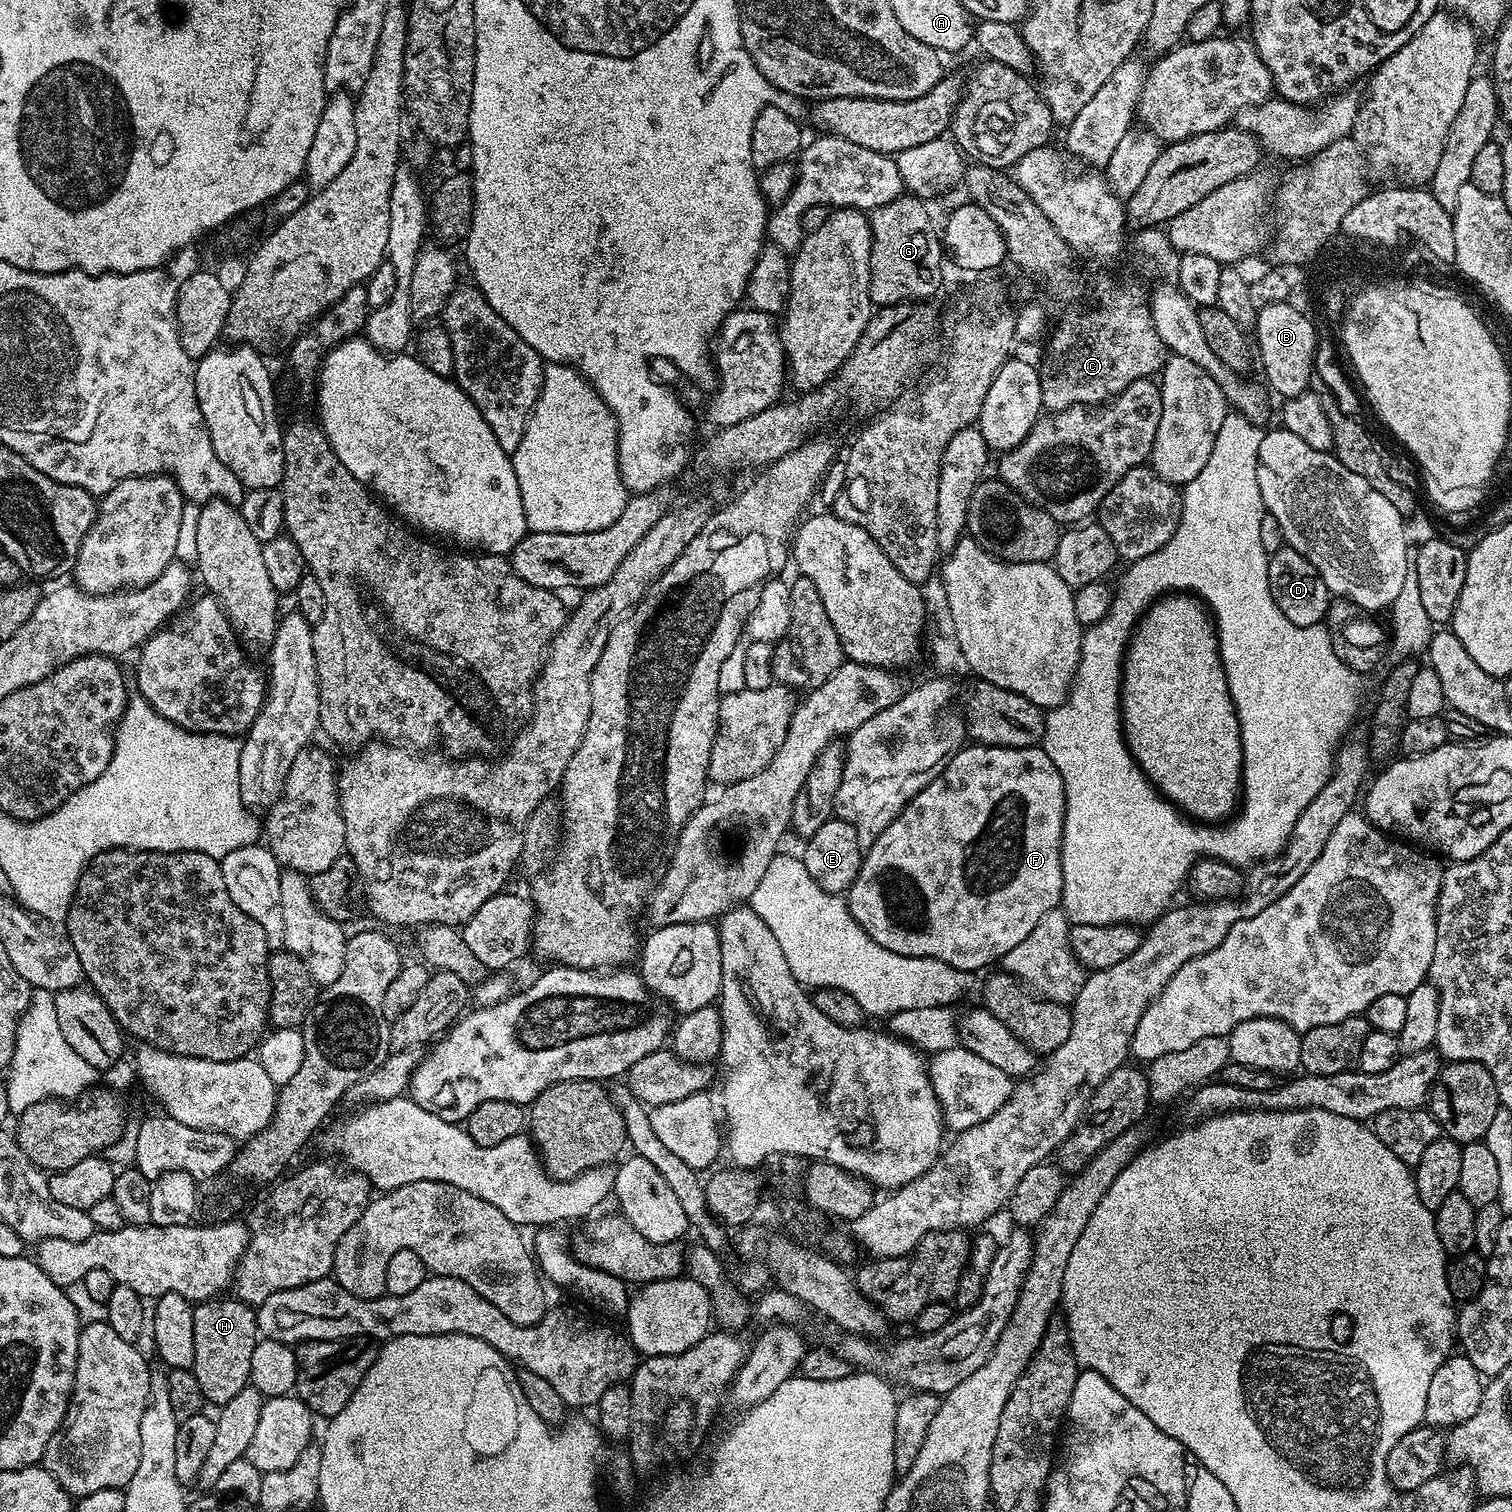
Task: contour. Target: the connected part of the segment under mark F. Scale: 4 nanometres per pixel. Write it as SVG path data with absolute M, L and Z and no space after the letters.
M977 744L960 749L952 761L933 776L931 782L905 806L886 830L878 834L876 841L864 852L864 860L860 863L858 878L849 886L846 899L848 909L853 918L878 942L878 946L886 946L886 950L894 950L894 954L906 954L914 958L938 958L961 974L976 972L987 964L1003 961L1004 955L1038 922L1042 922L1042 914L1054 910L1061 903L1062 894L1062 842L1064 841L1064 783L1062 774L1050 762L1043 747L1034 748L999 748L993 744Z

